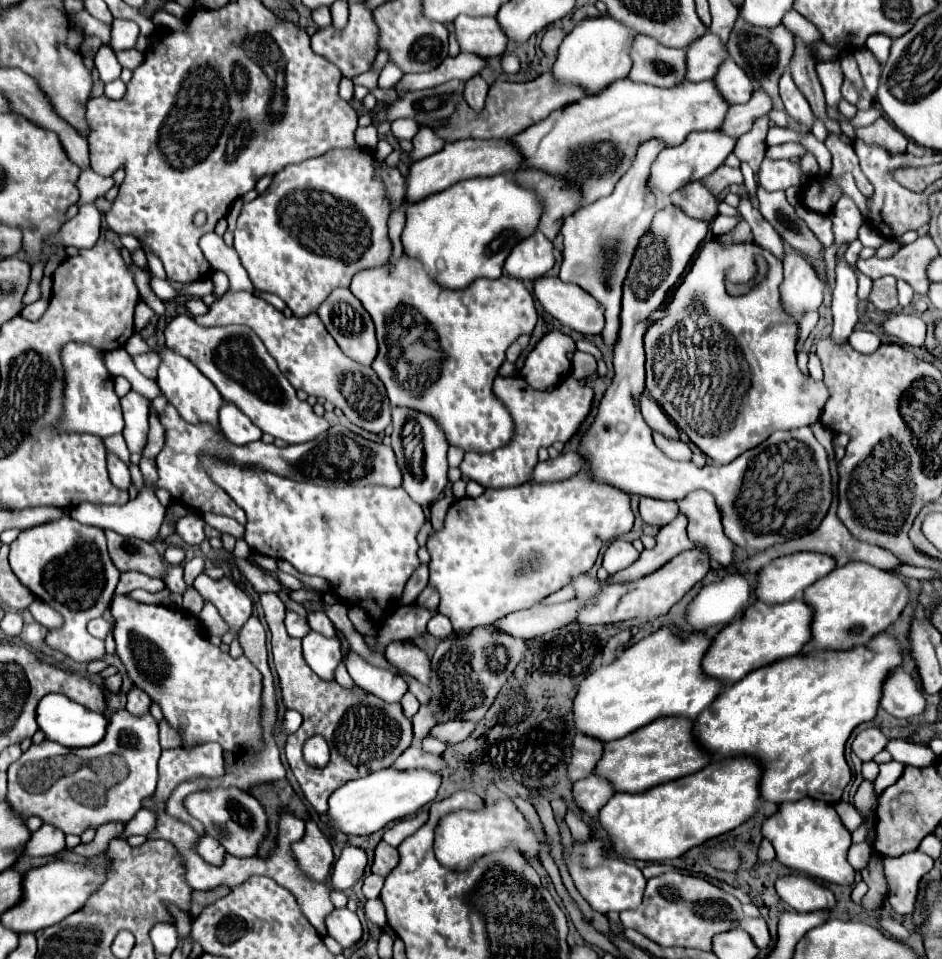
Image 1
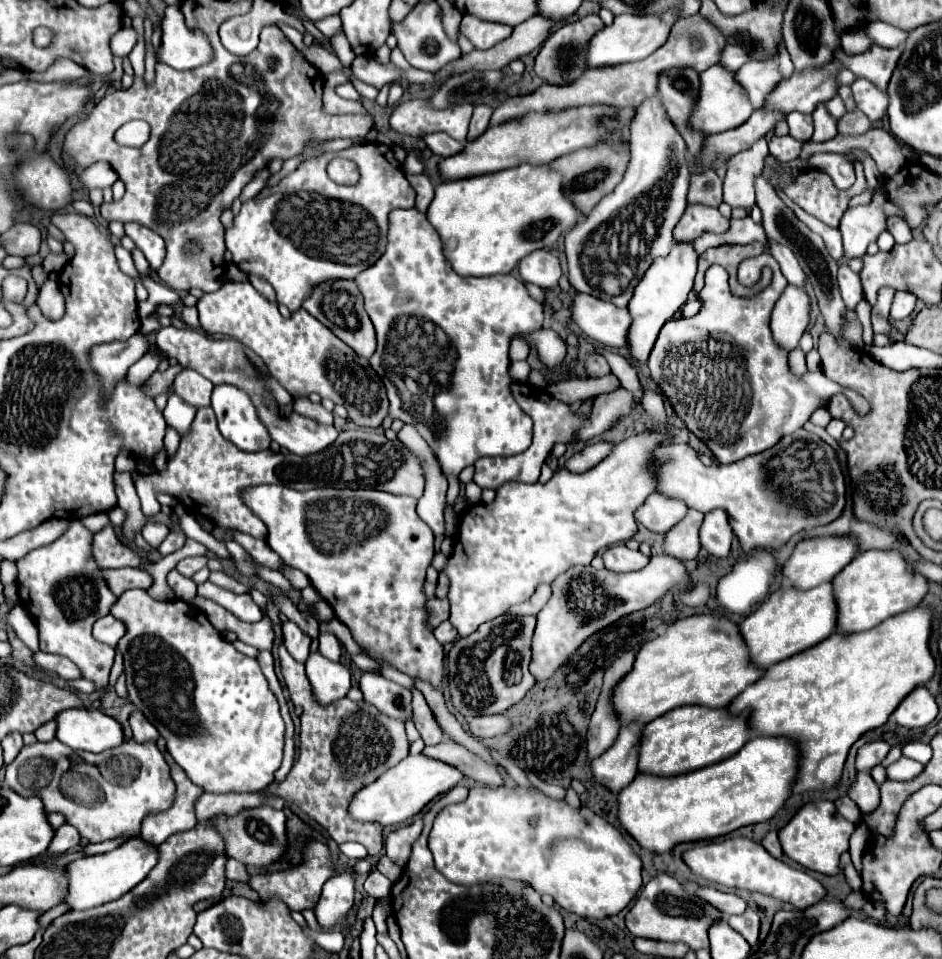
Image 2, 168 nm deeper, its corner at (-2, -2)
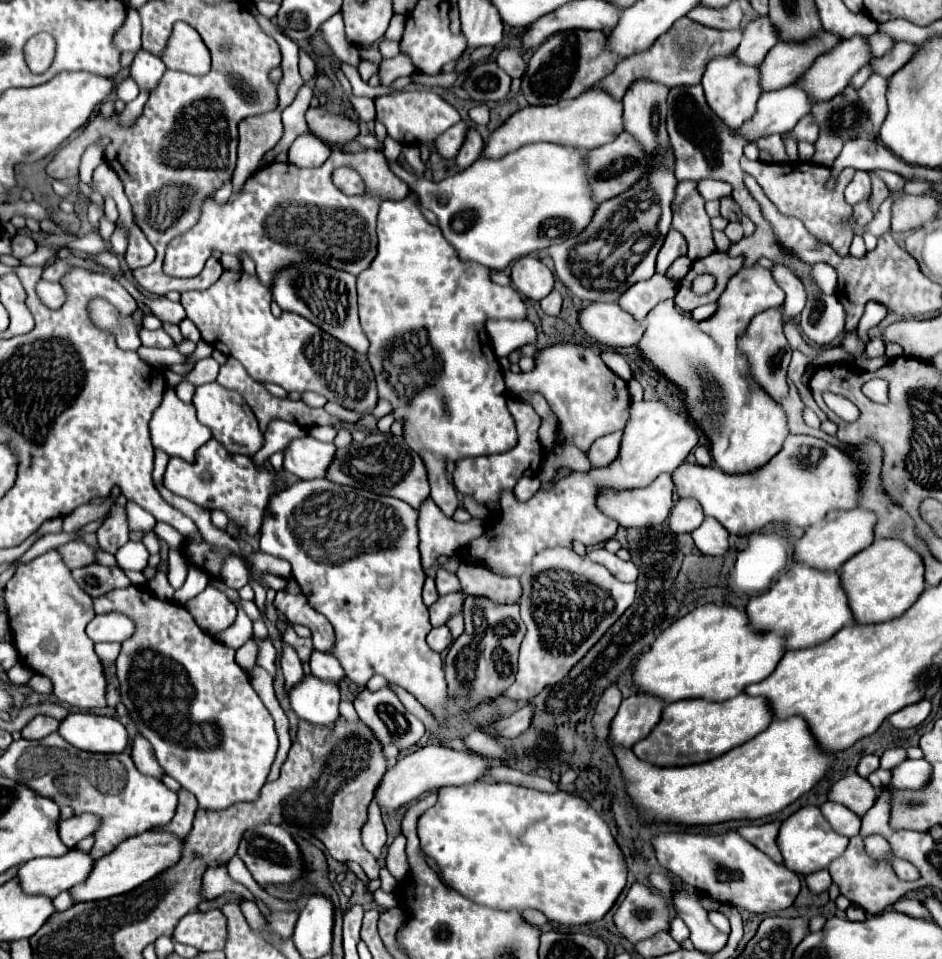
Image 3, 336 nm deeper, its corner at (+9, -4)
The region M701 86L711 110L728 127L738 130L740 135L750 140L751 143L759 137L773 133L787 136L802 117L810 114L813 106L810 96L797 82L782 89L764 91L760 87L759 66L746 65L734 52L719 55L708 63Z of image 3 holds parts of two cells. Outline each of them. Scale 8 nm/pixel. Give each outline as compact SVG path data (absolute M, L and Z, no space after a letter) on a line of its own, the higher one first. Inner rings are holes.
M734 52L719 55L708 63L701 86L711 110L734 130L738 130L746 121L753 118L757 111L756 103L764 92L763 88L760 87L759 66L746 65Z
M797 82L782 89L764 91L756 103L755 115L738 132L751 143L773 133L785 137L802 117L810 114L812 106L810 96Z

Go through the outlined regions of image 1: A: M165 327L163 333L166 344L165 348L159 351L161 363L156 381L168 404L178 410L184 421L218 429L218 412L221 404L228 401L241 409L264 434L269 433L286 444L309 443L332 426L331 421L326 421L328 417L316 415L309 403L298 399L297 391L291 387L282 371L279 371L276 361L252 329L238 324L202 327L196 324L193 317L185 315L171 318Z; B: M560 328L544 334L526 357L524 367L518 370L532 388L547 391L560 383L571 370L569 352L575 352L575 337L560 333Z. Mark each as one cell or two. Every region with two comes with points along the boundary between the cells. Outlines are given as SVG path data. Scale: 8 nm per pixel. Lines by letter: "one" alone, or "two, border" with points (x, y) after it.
A: two, border (165, 348), (174, 350), (187, 358), (215, 386), (225, 400)
B: one

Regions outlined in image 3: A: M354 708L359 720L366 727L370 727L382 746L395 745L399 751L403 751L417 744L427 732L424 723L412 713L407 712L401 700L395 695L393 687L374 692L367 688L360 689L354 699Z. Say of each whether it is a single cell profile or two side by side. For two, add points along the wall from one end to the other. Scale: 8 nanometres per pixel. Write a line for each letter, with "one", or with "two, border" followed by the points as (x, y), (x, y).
A: one

